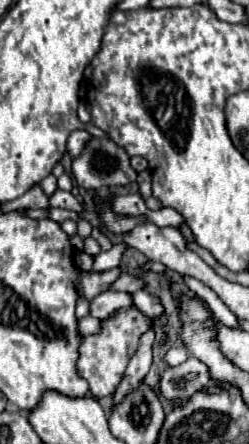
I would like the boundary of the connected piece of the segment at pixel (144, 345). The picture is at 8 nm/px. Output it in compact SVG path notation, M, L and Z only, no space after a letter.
M151 328L149 332L145 332L141 336L139 350L131 358L131 362L129 362L129 366L125 370L125 376L123 376L121 384L117 386L117 390L113 394L113 406L119 404L119 400L123 400L123 396L127 396L127 392L133 392L135 388L139 388L139 384L147 376L147 372L151 368L151 362L153 362L153 352L151 352L153 344L155 344L155 330Z

